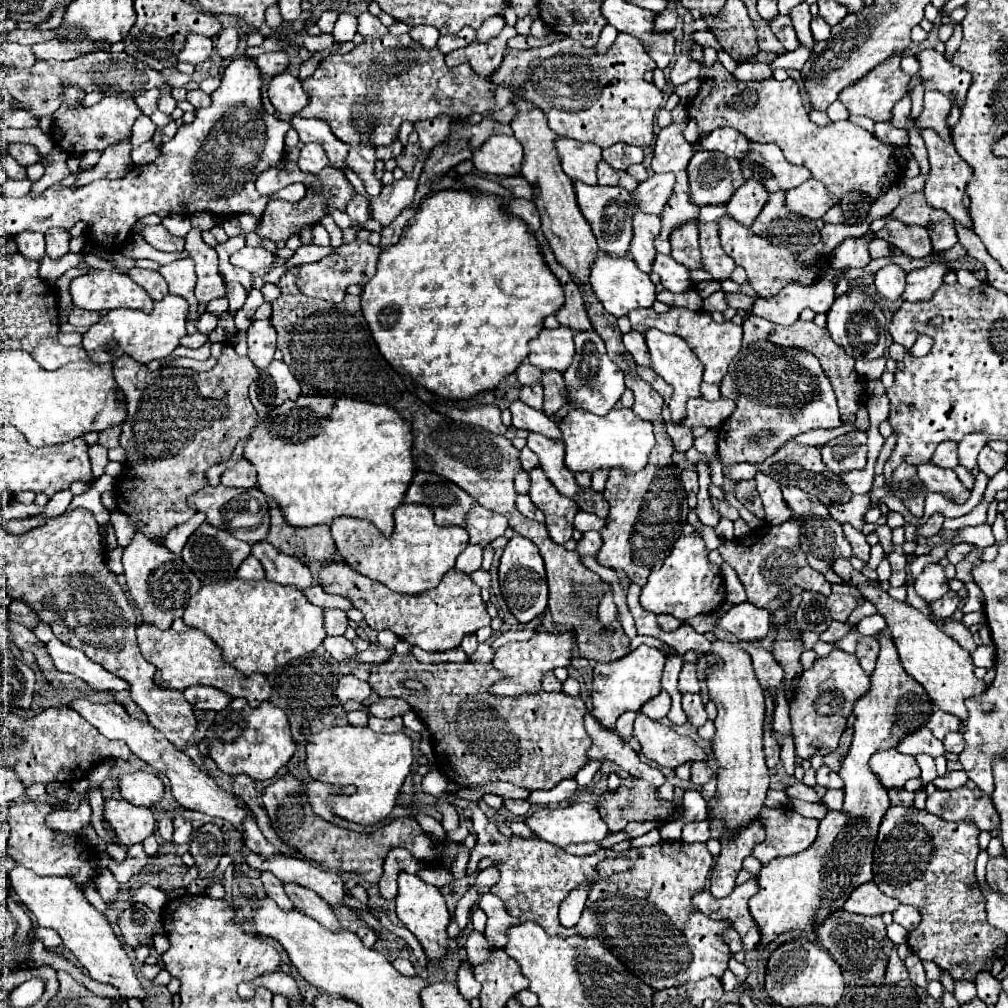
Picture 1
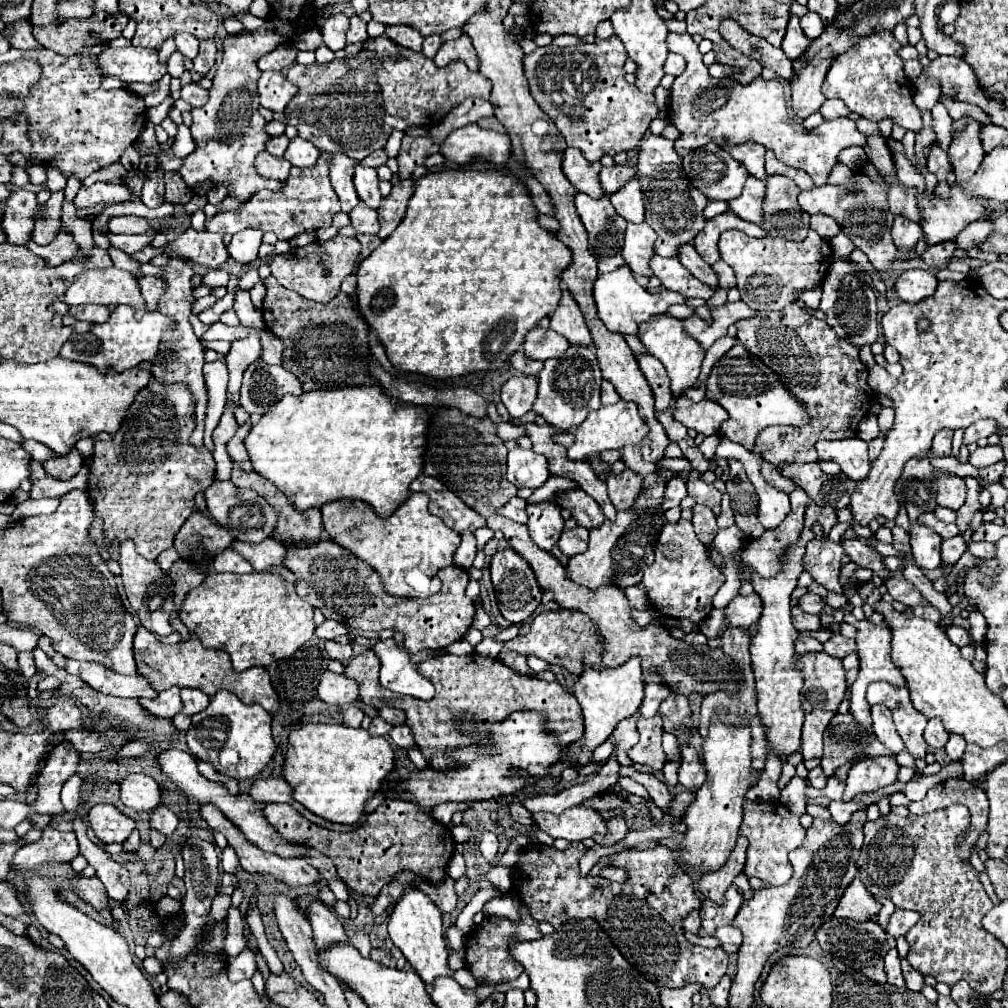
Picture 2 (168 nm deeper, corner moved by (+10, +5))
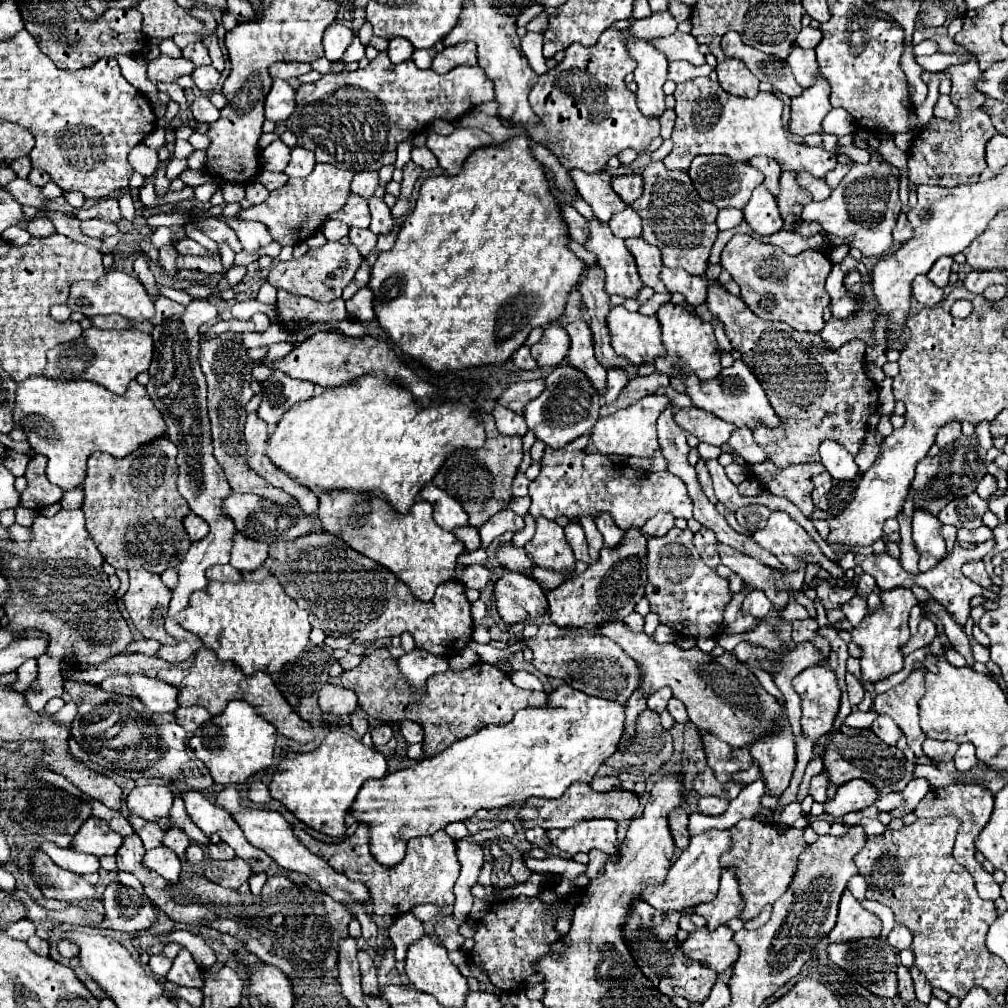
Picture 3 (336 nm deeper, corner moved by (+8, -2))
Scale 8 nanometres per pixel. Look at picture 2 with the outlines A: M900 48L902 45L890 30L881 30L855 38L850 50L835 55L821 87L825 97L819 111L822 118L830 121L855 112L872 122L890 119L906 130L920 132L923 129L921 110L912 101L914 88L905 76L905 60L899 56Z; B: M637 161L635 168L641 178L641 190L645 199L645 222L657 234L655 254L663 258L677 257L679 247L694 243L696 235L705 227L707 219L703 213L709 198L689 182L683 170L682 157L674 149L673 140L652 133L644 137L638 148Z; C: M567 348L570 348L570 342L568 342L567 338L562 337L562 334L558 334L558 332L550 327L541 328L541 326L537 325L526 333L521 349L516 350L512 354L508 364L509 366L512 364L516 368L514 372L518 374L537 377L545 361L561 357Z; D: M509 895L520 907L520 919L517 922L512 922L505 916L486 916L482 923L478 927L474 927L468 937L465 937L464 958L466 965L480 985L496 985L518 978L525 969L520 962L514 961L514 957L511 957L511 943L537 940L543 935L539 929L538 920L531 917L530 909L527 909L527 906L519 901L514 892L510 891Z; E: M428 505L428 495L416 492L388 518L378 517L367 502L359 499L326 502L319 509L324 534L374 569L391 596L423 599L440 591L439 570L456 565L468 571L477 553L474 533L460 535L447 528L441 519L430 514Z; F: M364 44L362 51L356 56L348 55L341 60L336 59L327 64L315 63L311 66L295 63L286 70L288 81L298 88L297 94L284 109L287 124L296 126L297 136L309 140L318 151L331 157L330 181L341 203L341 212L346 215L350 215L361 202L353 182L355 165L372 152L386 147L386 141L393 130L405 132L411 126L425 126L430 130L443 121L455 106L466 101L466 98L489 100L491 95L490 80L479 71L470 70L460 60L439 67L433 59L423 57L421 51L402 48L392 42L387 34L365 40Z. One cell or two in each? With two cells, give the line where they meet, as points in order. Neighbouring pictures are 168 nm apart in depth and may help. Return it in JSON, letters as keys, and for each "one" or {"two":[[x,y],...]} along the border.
{"A":{"two":[[825,99],[841,99],[850,111]]},"B":"one","C":{"two":[[522,349],[527,357],[539,359],[543,362]]},"D":"one","E":{"two":[[461,535],[452,556],[453,564]]},"F":{"two":[[330,156],[339,152],[346,153],[356,163]]}}

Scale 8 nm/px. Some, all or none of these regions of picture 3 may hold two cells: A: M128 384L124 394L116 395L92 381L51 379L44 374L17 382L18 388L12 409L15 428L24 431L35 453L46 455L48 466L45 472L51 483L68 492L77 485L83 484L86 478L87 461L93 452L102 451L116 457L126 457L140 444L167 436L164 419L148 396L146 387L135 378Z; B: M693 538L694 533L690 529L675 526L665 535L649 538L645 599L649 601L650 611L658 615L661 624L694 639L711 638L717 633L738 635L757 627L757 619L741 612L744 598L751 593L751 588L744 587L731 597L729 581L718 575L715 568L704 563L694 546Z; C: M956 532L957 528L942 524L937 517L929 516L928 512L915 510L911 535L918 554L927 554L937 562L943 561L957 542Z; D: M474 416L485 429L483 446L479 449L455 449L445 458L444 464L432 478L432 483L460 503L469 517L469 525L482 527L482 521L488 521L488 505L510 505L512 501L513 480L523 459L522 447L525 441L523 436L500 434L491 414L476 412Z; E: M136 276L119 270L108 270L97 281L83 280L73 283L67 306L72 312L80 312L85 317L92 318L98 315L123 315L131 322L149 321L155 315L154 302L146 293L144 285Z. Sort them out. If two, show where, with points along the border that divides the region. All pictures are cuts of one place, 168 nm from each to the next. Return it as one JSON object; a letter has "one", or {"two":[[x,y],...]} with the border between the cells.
{"A":"one","B":{"two":[[732,597],[723,608],[722,625],[720,627],[722,632]]},"C":{"two":[[942,524],[939,527],[939,532],[944,539],[947,553]]},"D":"one","E":"one"}

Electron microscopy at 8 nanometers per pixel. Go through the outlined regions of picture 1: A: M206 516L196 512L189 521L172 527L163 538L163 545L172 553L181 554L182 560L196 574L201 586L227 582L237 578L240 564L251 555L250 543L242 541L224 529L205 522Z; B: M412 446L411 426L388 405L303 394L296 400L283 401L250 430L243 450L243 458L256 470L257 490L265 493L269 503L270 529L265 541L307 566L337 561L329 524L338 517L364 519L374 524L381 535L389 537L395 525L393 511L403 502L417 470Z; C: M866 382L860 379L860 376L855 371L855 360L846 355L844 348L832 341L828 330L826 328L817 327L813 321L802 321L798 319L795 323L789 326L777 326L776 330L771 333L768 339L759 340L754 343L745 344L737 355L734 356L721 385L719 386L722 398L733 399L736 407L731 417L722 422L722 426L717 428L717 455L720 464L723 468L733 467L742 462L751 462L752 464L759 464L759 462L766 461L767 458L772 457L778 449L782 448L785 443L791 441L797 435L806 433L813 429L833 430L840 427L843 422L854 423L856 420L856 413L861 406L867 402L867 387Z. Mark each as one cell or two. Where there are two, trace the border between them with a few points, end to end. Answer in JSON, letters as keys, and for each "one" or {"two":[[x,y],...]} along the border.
{"A":{"two":[[204,522],[189,535],[181,548],[181,553]]},"B":{"two":[[267,498],[276,504],[283,518],[291,526],[328,524]]},"C":{"two":[[768,339],[780,346],[807,350],[818,359],[833,389],[842,422]]}}

